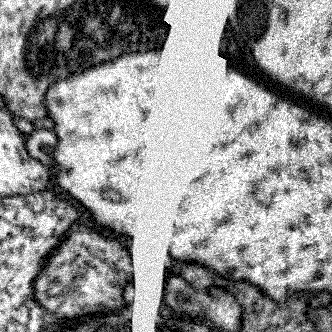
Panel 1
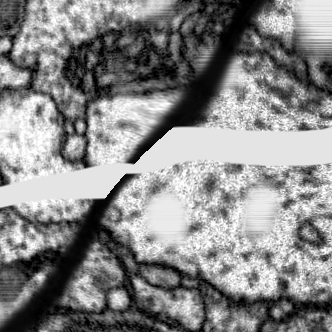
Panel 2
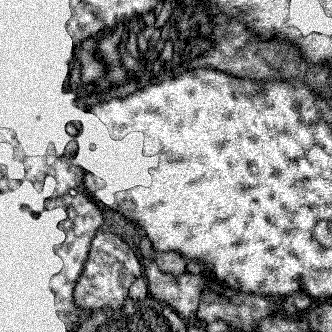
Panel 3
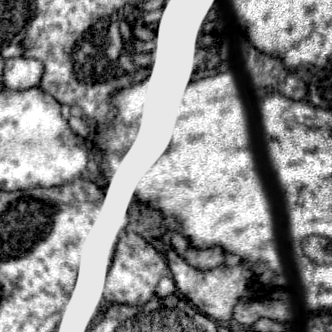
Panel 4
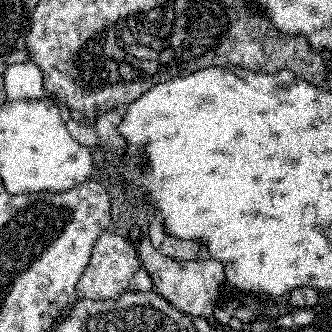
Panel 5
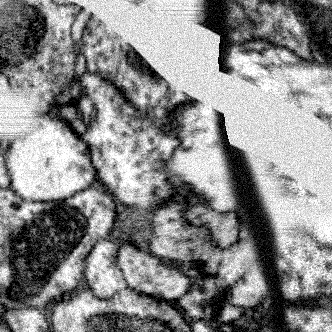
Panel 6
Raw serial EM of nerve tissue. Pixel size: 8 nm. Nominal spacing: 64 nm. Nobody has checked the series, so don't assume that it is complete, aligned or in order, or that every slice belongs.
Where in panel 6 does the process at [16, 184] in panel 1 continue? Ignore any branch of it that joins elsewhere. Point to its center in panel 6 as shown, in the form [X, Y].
[48, 161]

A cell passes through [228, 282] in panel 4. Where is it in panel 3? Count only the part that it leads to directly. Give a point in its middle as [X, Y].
[183, 293]

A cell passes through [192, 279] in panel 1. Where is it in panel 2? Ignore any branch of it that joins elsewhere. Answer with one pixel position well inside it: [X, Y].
[157, 275]

